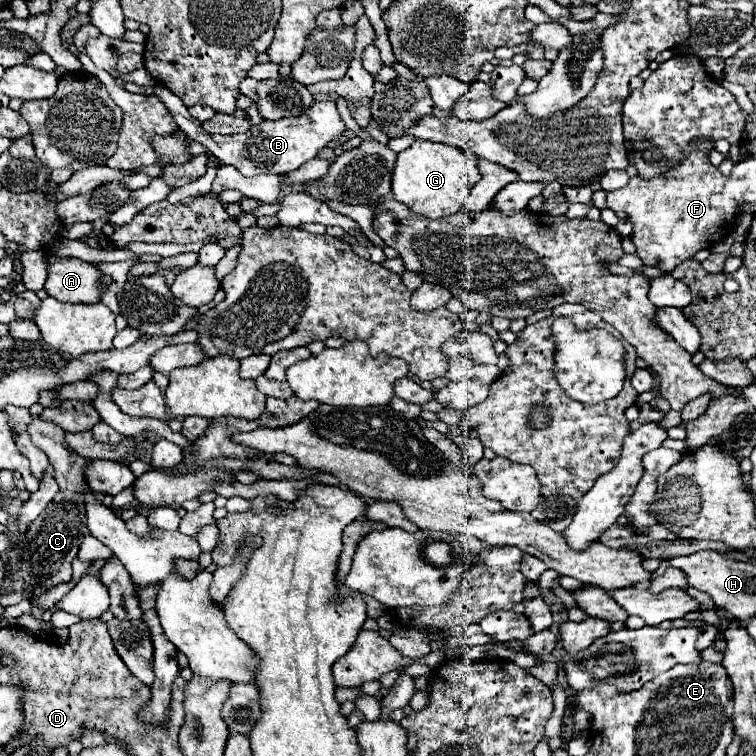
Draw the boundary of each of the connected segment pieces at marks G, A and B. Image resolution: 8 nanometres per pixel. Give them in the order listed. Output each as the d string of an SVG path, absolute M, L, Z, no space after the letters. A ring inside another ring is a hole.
M416 140L410 148L398 152L392 172L392 196L414 214L442 218L462 210L466 196L470 196L470 188L474 188L478 180L478 158L474 154L464 154L464 150L440 142Z
M50 256L44 290L60 302L94 304L102 298L100 276L102 272L96 266L78 258Z
M314 100L302 116L290 116L280 120L264 120L244 134L206 134L204 146L218 158L220 164L232 164L242 176L258 176L266 172L286 174L300 168L304 162L316 158L316 154L336 136L346 130L346 124L336 108L334 100Z

